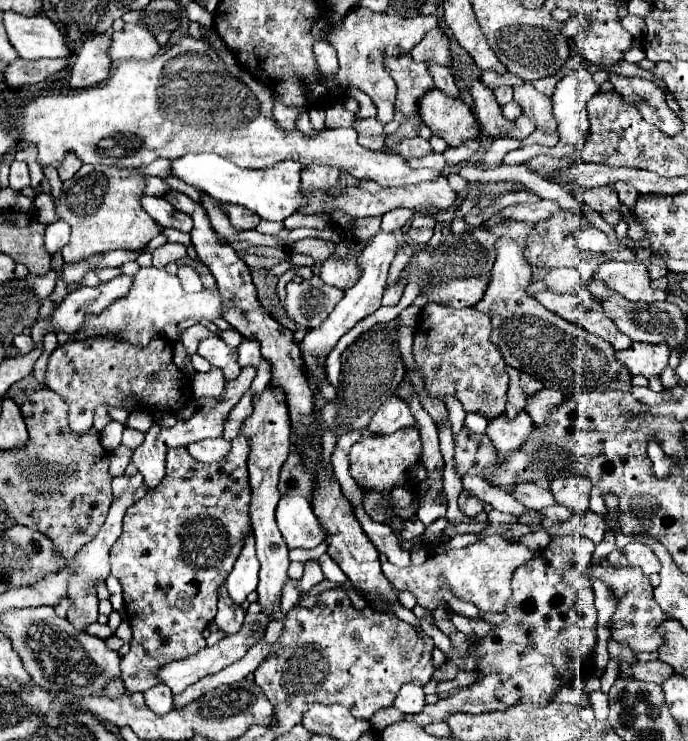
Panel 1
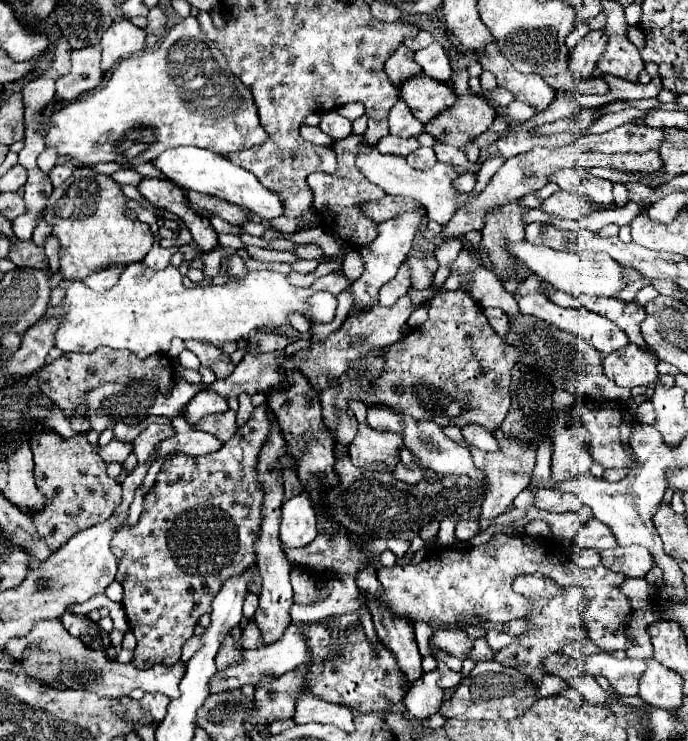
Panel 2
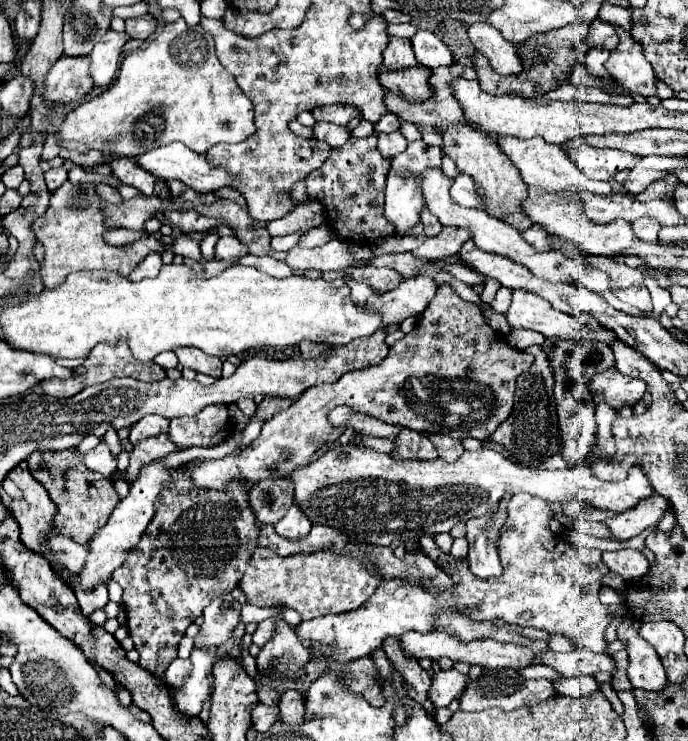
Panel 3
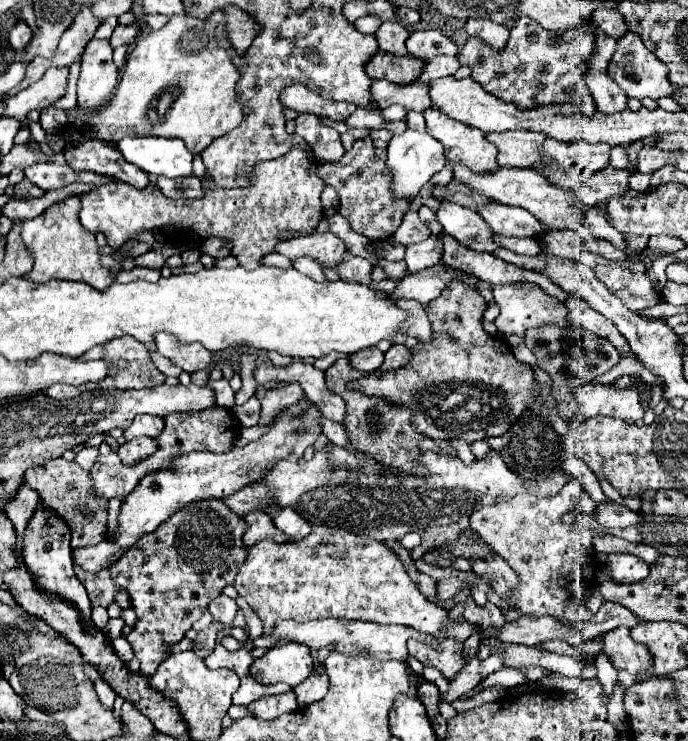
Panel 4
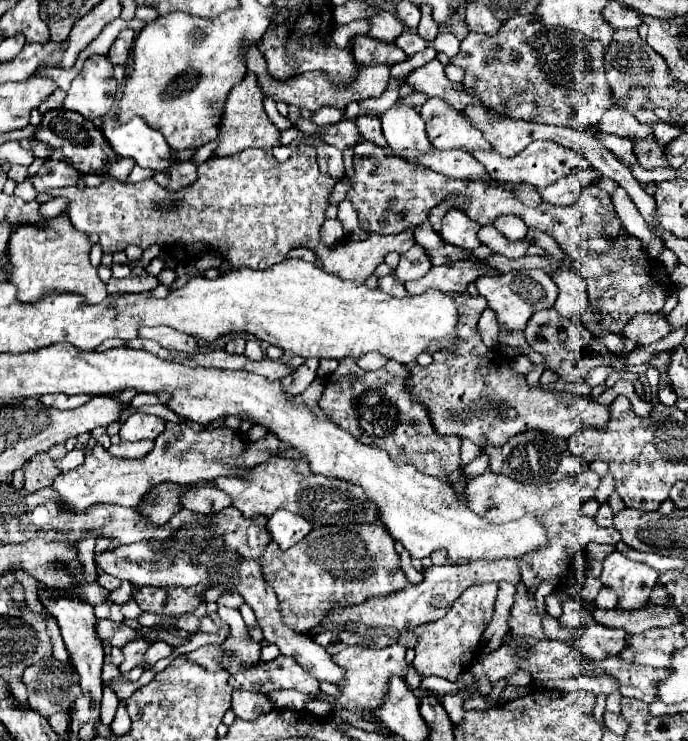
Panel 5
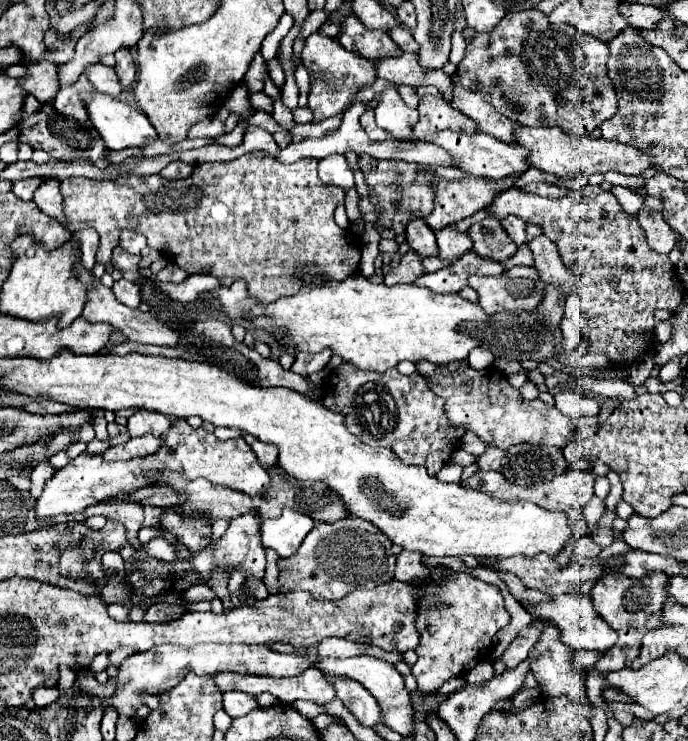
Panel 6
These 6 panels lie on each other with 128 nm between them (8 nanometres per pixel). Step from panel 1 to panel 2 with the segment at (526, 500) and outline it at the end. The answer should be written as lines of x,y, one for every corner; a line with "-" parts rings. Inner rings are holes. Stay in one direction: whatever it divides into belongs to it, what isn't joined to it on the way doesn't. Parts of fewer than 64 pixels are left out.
544,489
544,492
536,492
534,506
560,514
560,512
568,511
577,512
583,504
573,494

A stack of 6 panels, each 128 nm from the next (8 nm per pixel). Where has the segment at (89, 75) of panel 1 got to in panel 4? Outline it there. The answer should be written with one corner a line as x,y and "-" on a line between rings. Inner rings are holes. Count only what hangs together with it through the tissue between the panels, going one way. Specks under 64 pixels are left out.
48,68
48,72
28,88
18,94
6,94
2,98
4,118
16,118
18,122
26,120
30,110
44,110
54,104
66,92
68,68

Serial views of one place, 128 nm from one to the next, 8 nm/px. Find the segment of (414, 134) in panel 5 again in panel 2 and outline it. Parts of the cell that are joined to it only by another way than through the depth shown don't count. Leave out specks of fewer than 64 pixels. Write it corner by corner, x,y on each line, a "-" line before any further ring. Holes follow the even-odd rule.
420,146
416,152
410,152
406,160
414,168
432,168
438,162
434,150
432,148
426,148
426,146
-
420,206
420,208
416,208
414,212
404,212
404,214
396,216
396,218
384,220
384,222
380,224
380,238
376,238
372,244
366,244
366,246
362,248
362,252
360,252
362,258
364,258
366,268
364,268
364,274
362,274
356,282
352,282
350,292
352,292
352,296
354,296
354,304
364,304
364,308
368,308
368,304
372,304
372,302
378,300
378,290
380,290
380,286
386,284
388,280
392,280
392,278
396,276
400,264
404,262
406,254
410,252
412,240
414,240
418,228
420,228
424,216
426,216
426,214
424,214
424,208

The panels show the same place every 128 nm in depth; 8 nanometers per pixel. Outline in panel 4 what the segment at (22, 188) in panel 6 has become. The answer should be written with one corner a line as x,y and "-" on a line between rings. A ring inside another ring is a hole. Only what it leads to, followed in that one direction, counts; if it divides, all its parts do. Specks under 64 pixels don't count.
44,162
44,164
36,164
32,168
24,170
26,178
36,184
42,190
58,190
64,188
68,184
74,182
86,182
86,184
106,184
112,182
110,178
104,178
96,172
76,172
72,170
68,164
54,164
54,162

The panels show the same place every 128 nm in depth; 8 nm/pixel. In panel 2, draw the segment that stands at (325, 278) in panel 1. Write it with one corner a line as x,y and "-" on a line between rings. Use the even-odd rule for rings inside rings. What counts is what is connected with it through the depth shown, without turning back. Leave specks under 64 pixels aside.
132,264
124,268
118,284
106,292
96,292
84,282
72,282
66,298
58,306
48,304
44,318
60,318
54,346
64,354
92,352
98,346
108,346
116,350
126,348
138,358
148,358
152,354
166,352
172,338
180,338
184,342
198,340
222,348
224,344
238,342
256,330
274,332
276,328
288,326
288,316
292,312
302,314
310,324
314,324
308,314
308,298
318,291
328,291
337,296
349,285
350,281
342,272
320,276
310,288
296,288
290,284
286,274
258,270
244,276
232,276
220,286
186,286
184,276
174,266
152,272
142,264

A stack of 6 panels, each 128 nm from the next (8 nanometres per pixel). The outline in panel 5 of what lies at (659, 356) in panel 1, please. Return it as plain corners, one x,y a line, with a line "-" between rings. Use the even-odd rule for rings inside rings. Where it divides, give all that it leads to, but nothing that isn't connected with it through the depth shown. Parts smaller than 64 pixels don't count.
456,294
456,304
460,312
460,344
456,344
456,352
438,352
430,366
414,366
408,378
408,388
412,388
418,400
426,402
434,428
440,434
470,438
480,448
500,448
508,438
528,430
540,430
568,440
580,428
604,428
608,420
606,406
594,406
588,398
576,394
572,394
568,402
558,402
556,394
544,390
542,384
530,388
524,376
514,374
508,358
496,350
486,350
476,332
478,318
474,318
486,310
486,300
482,296
472,298
470,294

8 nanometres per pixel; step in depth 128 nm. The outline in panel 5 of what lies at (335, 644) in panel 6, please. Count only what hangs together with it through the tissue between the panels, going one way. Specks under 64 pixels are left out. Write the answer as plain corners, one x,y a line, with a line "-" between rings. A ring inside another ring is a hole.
392,644
388,648
382,650
372,650
372,648
362,648
362,646
348,646
344,650
340,650
338,654
332,656
332,660
336,660
336,664
342,664
344,670
348,672
348,680
344,684
344,688
340,688
342,696
338,698
338,704
350,712
354,712
356,716
360,716
364,710
368,710
370,720
378,722
376,716
372,714
372,708
376,708
376,704
384,698
386,692
386,682
388,676
406,676
408,670
408,662
404,660
406,648
400,648
398,644

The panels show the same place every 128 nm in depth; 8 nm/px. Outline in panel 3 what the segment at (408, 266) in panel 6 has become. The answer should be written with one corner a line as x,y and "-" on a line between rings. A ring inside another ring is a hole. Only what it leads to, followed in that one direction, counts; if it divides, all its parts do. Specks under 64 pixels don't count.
442,228
442,232
434,238
428,238
420,248
412,250
414,258
420,260
444,260
448,256
458,254
460,246
468,240
468,232
464,232
464,228

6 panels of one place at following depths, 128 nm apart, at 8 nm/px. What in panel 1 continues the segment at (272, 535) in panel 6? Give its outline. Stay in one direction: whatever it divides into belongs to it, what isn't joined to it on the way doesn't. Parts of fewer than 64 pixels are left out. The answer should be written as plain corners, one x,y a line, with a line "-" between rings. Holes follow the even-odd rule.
282,496
276,508
276,522
290,550
316,548
324,540
324,530
304,496

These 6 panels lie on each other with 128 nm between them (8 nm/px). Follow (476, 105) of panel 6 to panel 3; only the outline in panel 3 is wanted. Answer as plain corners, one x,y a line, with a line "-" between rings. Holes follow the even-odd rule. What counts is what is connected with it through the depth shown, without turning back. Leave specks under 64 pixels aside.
500,136
498,146
512,160
512,164
518,168
518,172
526,184
542,184
542,188
552,188
552,190
578,190
582,188
599,194
612,192
608,182
588,179
580,172
578,166
562,152
562,148
546,144
542,138
522,140
516,136

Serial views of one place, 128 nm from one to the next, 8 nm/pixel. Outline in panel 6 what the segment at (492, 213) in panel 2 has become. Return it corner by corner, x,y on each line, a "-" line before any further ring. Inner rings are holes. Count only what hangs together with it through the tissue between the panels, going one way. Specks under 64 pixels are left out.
424,96
418,104
420,120
412,130
412,136
428,136
428,132
436,130
460,130
460,132
476,132
476,124
462,112
454,110
446,100

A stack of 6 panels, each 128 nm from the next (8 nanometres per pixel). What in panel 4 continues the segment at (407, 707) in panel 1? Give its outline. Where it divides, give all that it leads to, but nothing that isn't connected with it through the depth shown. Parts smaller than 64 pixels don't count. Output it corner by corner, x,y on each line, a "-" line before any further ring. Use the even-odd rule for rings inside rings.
472,658
458,674
454,680
450,680
450,690
448,690
448,696
444,700
456,700
456,698
462,698
466,696
472,688
476,688
480,682
482,682
482,674
480,674
480,664
482,660
480,658

